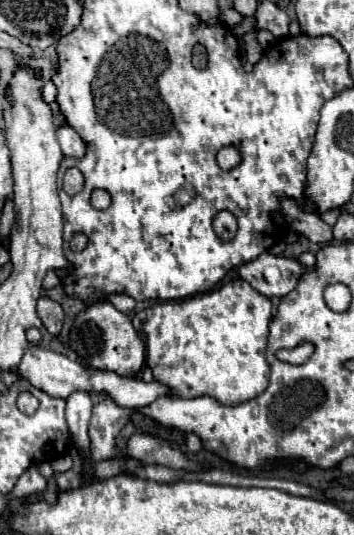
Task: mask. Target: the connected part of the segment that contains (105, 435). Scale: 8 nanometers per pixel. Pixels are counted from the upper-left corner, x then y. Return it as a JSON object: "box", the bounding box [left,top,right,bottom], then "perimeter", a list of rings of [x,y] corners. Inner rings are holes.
{"box":[89,399,131,461],"perimeter":[[[105,399],[93,407],[93,417],[89,425],[93,461],[111,459],[115,455],[115,437],[119,429],[127,423],[131,413],[131,409],[117,407],[111,399]]]}

